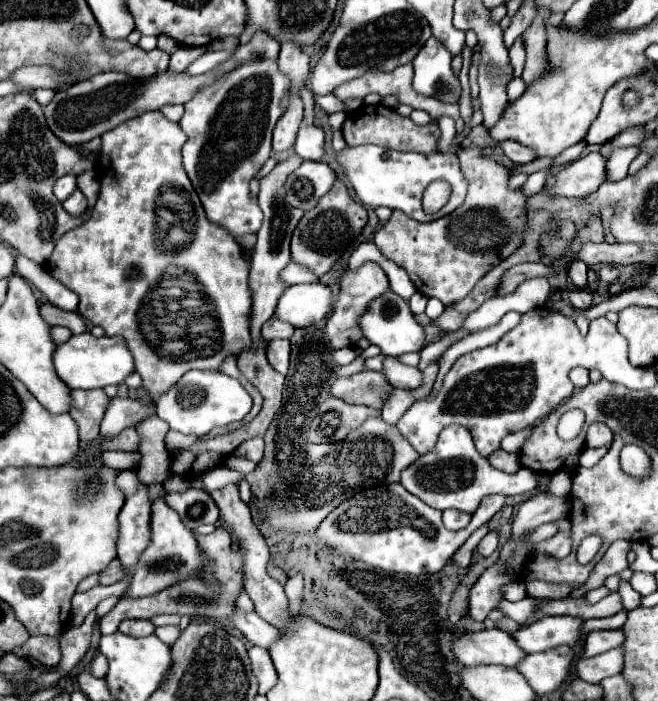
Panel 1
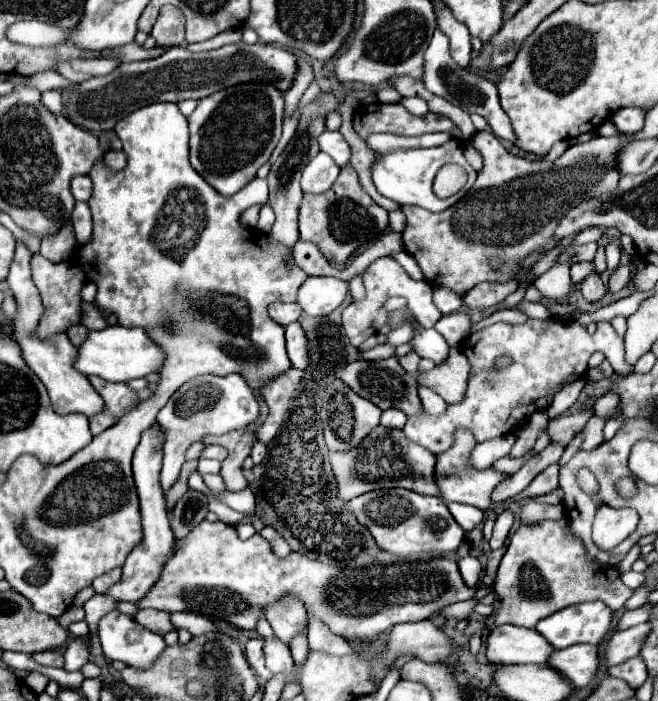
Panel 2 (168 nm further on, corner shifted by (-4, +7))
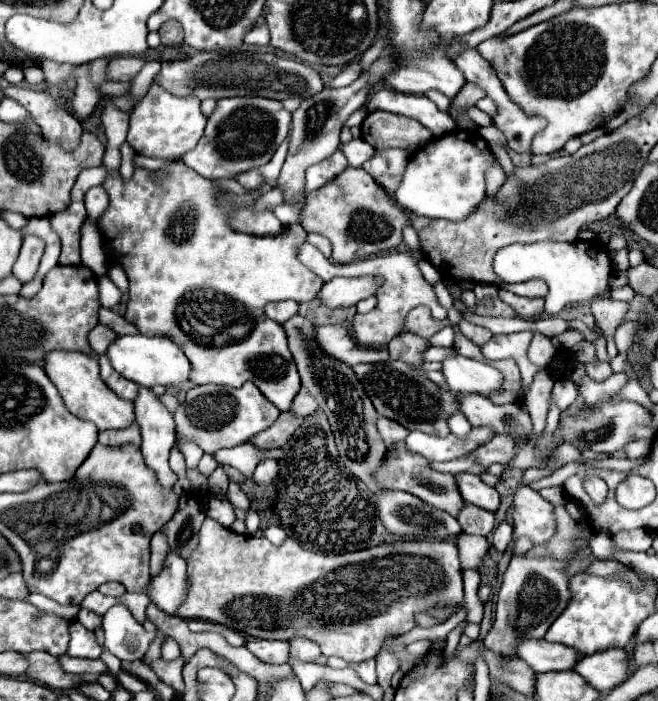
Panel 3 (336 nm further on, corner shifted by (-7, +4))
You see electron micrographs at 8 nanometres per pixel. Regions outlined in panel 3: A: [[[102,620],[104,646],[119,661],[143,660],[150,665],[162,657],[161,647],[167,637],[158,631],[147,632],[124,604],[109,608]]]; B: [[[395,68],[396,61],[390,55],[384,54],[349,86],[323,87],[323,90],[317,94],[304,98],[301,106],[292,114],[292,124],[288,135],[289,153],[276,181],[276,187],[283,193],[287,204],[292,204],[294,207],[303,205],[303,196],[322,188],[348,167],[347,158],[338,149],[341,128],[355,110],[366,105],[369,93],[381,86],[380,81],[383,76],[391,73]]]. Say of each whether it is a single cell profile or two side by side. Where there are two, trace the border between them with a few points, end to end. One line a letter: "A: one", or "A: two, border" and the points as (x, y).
A: two, border (158, 633), (148, 645), (143, 659)
B: two, border (338, 149), (313, 163), (305, 171), (304, 195)

